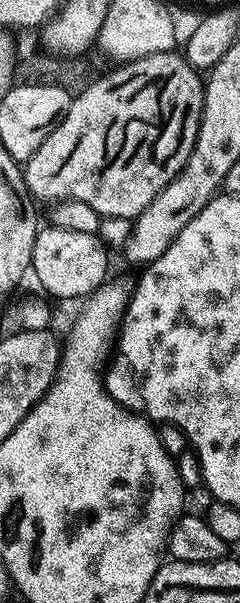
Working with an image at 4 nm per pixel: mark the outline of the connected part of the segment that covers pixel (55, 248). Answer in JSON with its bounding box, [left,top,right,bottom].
[31,228,108,298]

